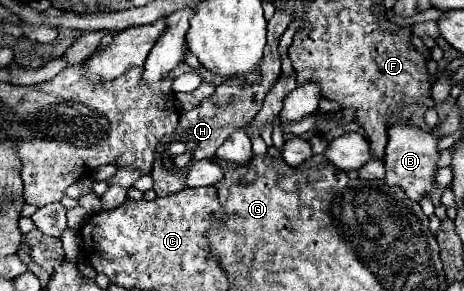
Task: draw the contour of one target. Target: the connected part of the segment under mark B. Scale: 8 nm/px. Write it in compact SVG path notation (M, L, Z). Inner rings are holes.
M396 122L388 128L388 162L386 166L386 182L392 186L404 188L404 192L418 200L424 194L430 194L434 178L436 178L436 162L438 162L438 136L418 130L418 126L410 122Z

